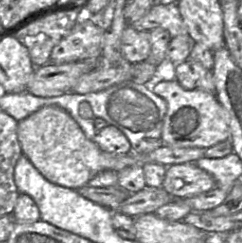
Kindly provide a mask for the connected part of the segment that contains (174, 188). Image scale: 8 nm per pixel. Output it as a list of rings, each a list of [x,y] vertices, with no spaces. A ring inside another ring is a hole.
[[[189,162],[167,167],[162,188],[175,198],[186,198],[216,188],[216,181],[194,162]]]

